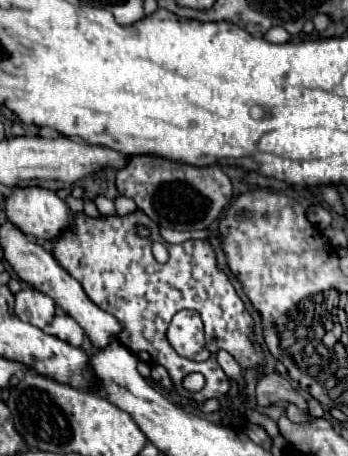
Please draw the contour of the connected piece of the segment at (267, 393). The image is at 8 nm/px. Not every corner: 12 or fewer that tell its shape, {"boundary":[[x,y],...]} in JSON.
{"boundary":[[279,372],[259,376],[261,406],[307,402]]}

